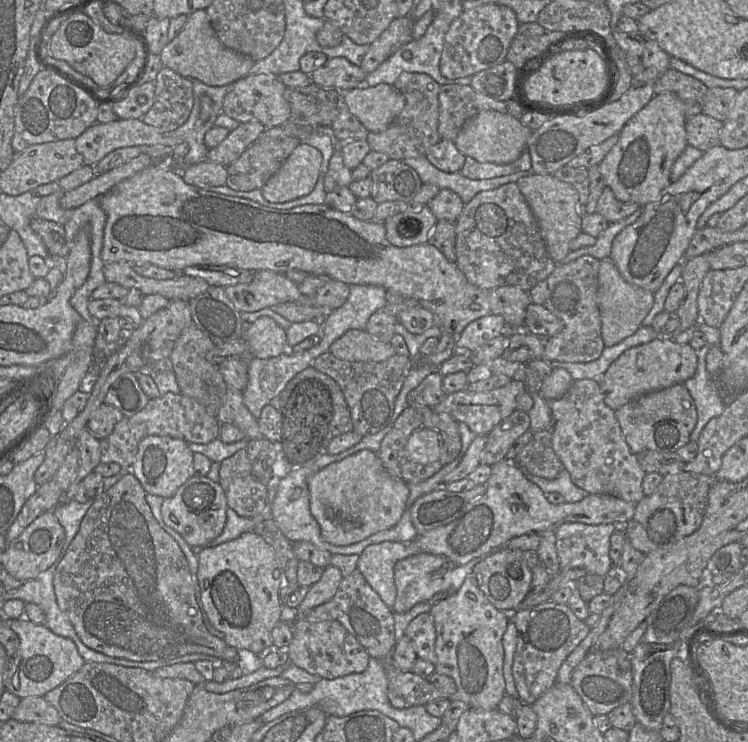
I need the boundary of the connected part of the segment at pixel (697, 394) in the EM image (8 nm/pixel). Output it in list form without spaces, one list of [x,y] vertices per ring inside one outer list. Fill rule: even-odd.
[[[706,343],[697,350],[697,371],[692,378],[684,382],[697,409],[697,422],[690,435],[690,440],[696,442],[707,422],[719,416],[725,409],[718,382],[710,376],[706,369],[706,356],[710,347],[711,345]]]

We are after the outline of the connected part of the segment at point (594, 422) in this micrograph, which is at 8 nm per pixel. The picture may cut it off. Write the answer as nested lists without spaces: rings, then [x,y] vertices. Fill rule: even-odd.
[[[594,379],[575,380],[569,390],[559,399],[550,401],[553,419],[552,447],[569,473],[572,482],[589,494],[607,494],[627,502],[638,503],[643,499],[643,478],[646,472],[625,441],[615,411],[604,402],[599,382]]]

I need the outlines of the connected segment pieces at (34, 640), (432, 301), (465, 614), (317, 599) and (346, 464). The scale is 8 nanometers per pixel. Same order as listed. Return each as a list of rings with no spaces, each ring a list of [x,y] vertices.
[[[25,617],[7,619],[8,625],[14,630],[20,639],[16,653],[9,658],[9,667],[4,674],[5,688],[19,698],[28,696],[44,696],[47,692],[59,686],[70,676],[76,673],[85,664],[85,660],[79,654],[75,643],[69,639],[53,633],[46,625],[38,625]]]
[[[155,163],[122,180],[101,196],[99,202],[106,214],[101,252],[104,264],[121,261],[152,264],[174,272],[195,265],[229,265],[279,274],[301,270],[308,275],[327,275],[348,286],[381,286],[386,291],[417,300],[419,306],[432,313],[434,325],[451,334],[454,341],[470,322],[491,314],[490,290],[470,283],[456,263],[449,261],[435,246],[426,242],[397,247],[387,240],[383,223],[359,220],[351,213],[340,212],[326,204],[306,204],[288,210],[267,208],[246,198],[189,185],[184,182],[180,170],[163,163]]]
[[[471,574],[465,579],[458,591],[435,603],[429,611],[429,615],[433,620],[436,631],[435,653],[437,658],[435,663],[435,671],[437,671],[439,674],[443,674],[452,678],[455,682],[456,695],[453,696],[453,699],[459,699],[463,701],[470,708],[479,708],[487,711],[497,709],[499,702],[506,695],[505,680],[503,676],[504,648],[502,638],[507,629],[509,614],[497,609],[492,603],[490,603],[484,593],[477,587],[476,579],[474,578],[474,575]]]
[[[332,565],[324,568],[320,580],[308,588],[305,598],[296,609],[297,618],[305,618],[310,610],[330,601],[335,596],[342,579],[338,568]]]
[[[362,450],[330,463],[308,480],[309,507],[321,531],[321,537],[335,546],[347,546],[395,526],[406,509],[409,489],[405,482],[390,475],[380,459],[370,450]]]

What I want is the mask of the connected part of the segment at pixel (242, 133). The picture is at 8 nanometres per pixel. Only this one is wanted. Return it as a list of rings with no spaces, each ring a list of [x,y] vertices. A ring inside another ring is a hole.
[[[257,121],[240,123],[219,145],[208,150],[206,159],[228,166],[256,142],[265,130],[265,126]]]

